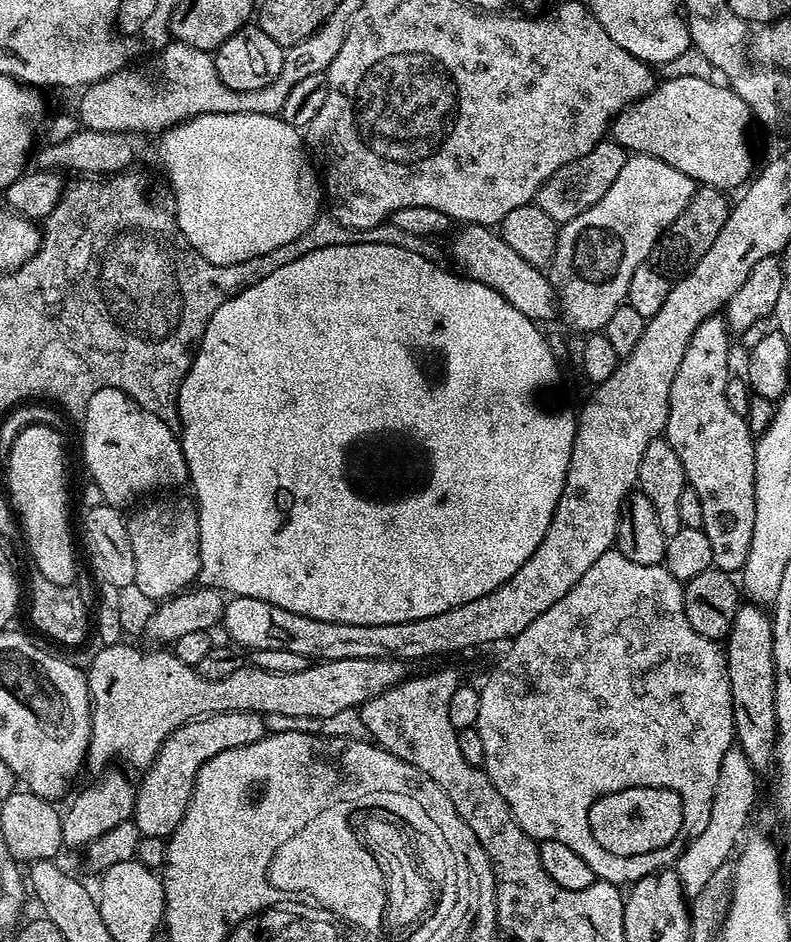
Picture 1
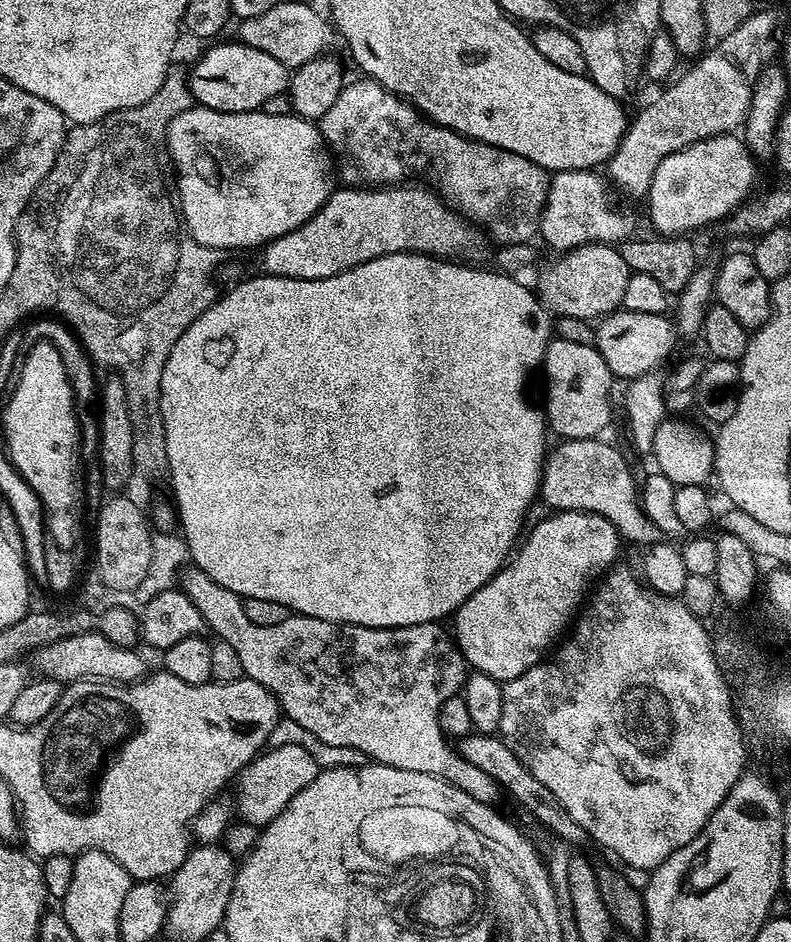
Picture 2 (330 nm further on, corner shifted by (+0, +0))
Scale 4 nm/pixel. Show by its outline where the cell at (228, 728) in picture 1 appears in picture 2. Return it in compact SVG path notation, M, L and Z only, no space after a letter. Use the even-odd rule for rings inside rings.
M291 744L261 751L256 759L245 766L235 781L235 815L246 824L263 826L270 823L274 818L278 818L278 814L282 814L282 810L286 810L294 794L306 790L306 786L314 782L314 778L321 770L320 763L313 758L310 750L302 750L302 746Z

